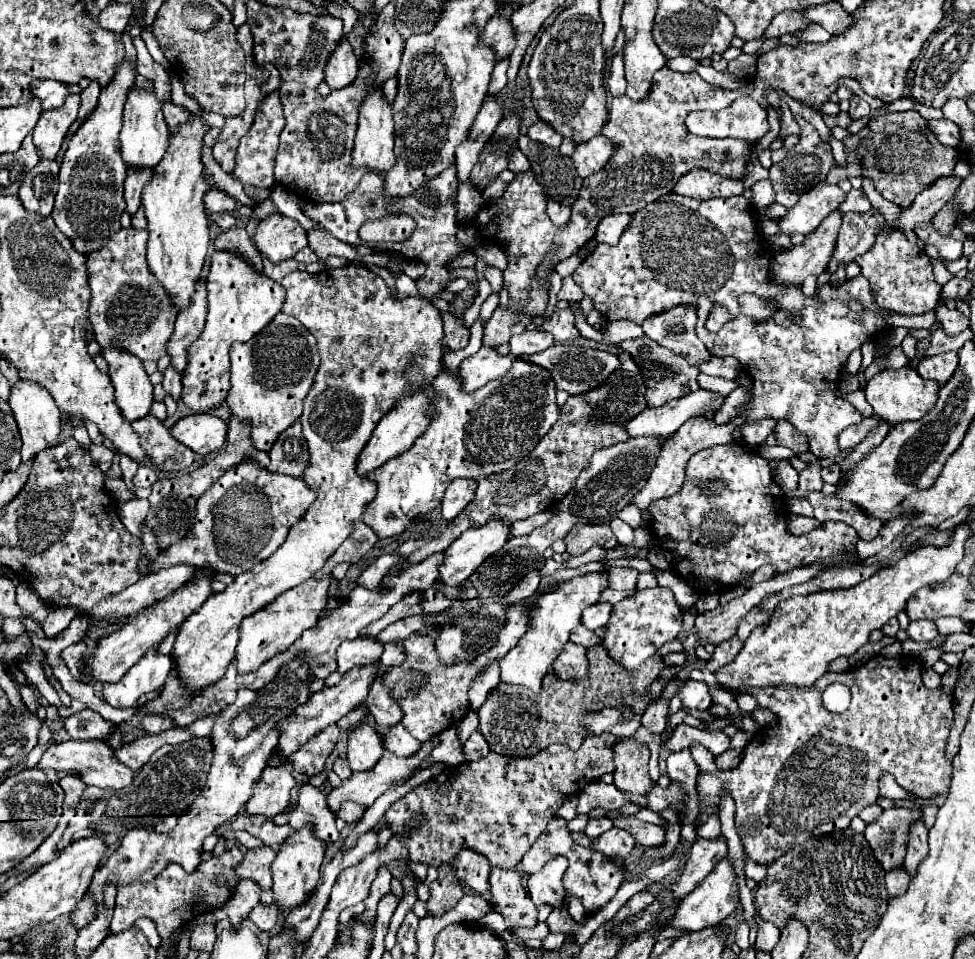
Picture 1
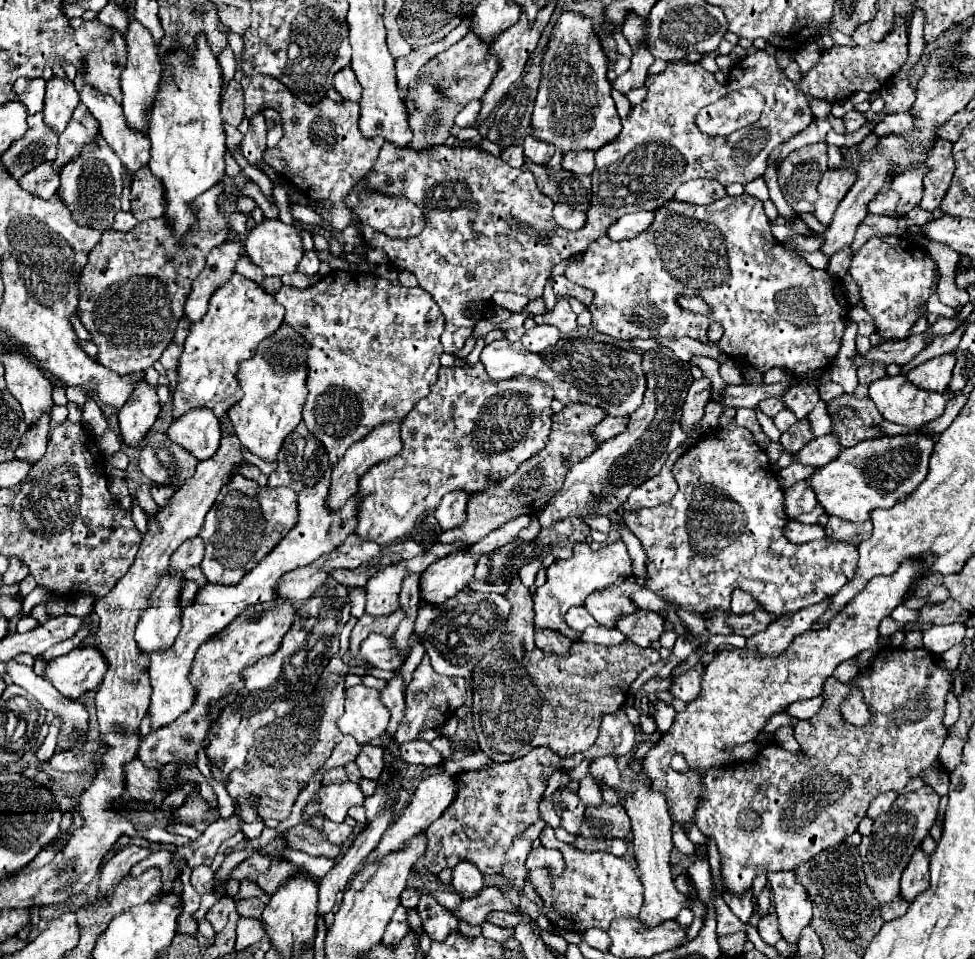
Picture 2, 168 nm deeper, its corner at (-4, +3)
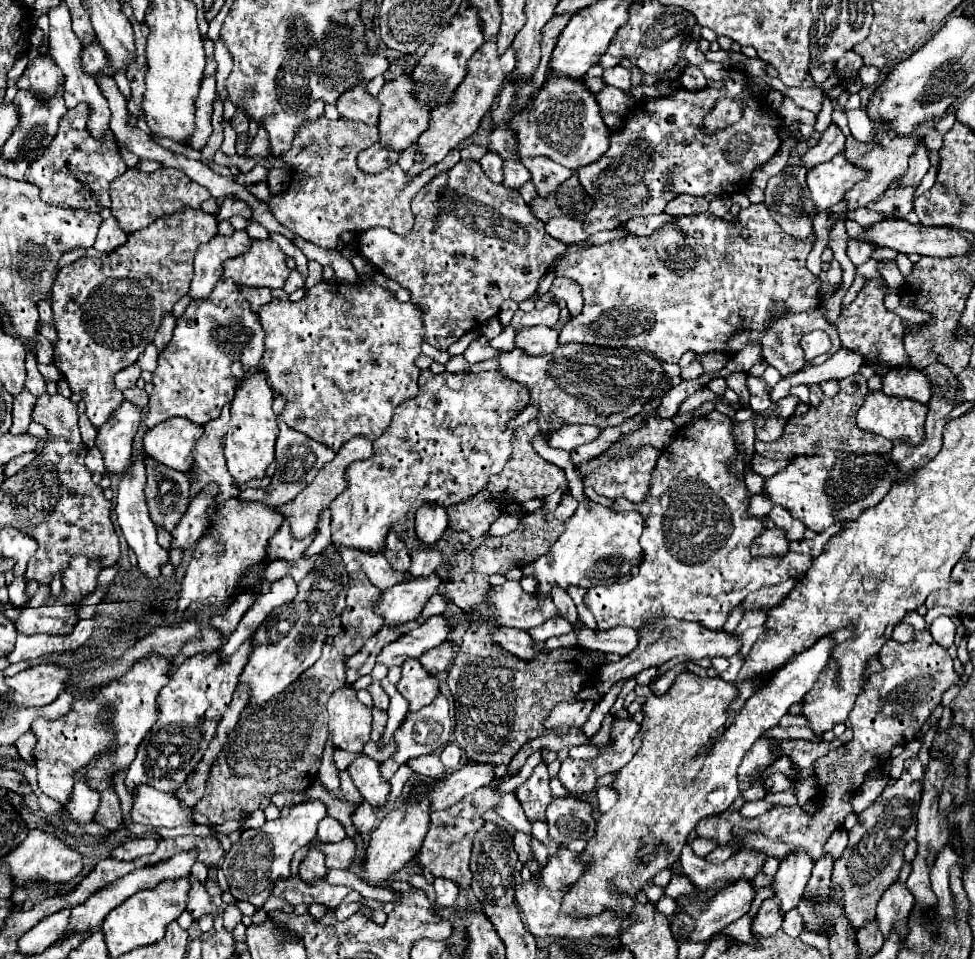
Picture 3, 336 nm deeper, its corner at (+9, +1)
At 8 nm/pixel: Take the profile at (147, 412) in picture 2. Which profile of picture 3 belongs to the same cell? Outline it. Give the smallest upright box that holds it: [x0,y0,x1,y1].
[96,400,142,472]

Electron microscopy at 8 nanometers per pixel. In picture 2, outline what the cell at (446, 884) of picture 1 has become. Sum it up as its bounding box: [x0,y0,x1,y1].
[417,896,459,942]

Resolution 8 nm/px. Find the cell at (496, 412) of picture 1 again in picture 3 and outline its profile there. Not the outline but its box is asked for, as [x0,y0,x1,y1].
[330,370,530,552]

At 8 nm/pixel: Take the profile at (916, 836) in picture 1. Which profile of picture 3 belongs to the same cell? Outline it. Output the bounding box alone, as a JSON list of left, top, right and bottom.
[876,882,916,938]

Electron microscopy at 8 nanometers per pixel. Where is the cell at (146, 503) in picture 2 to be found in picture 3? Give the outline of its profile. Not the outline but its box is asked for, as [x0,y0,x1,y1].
[116,456,170,578]

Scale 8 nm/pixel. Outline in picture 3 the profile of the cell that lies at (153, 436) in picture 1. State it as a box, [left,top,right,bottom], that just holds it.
[144,456,190,532]

